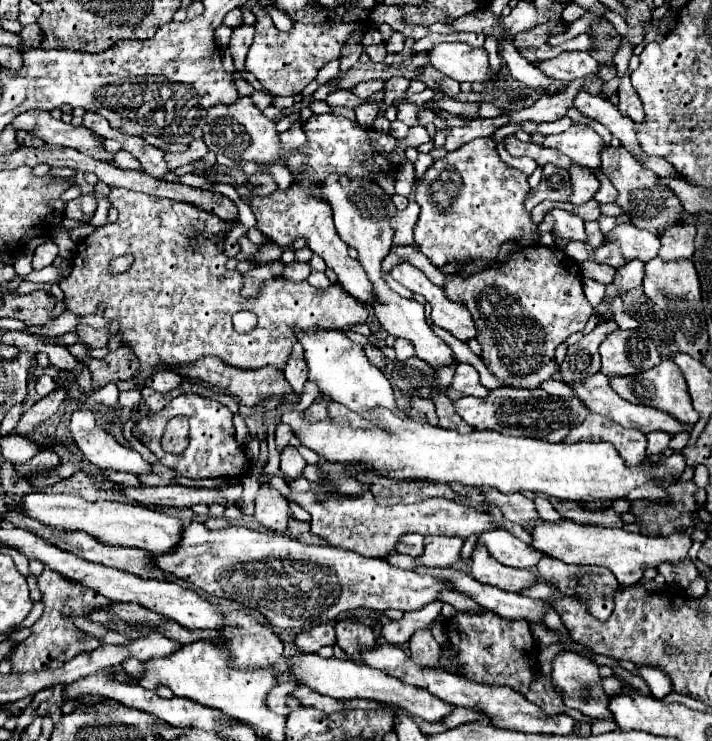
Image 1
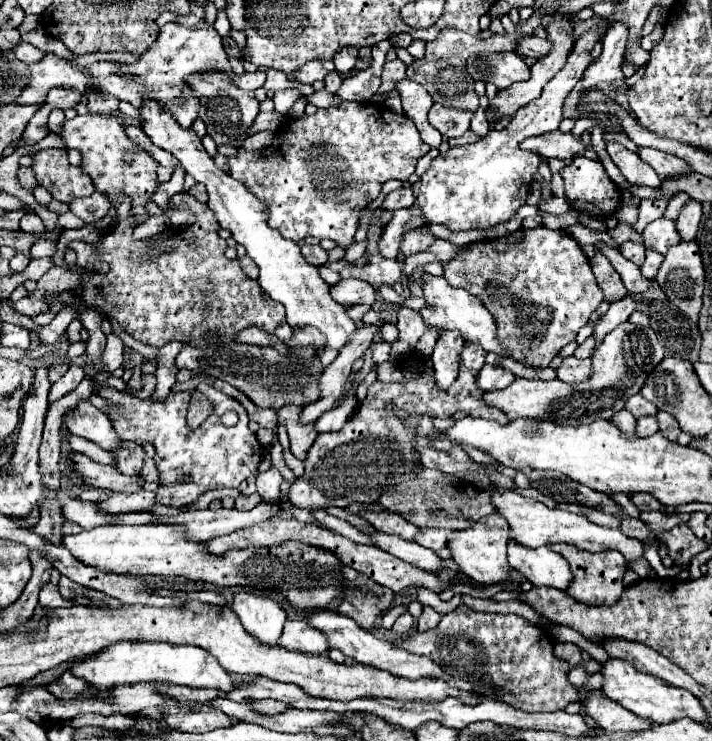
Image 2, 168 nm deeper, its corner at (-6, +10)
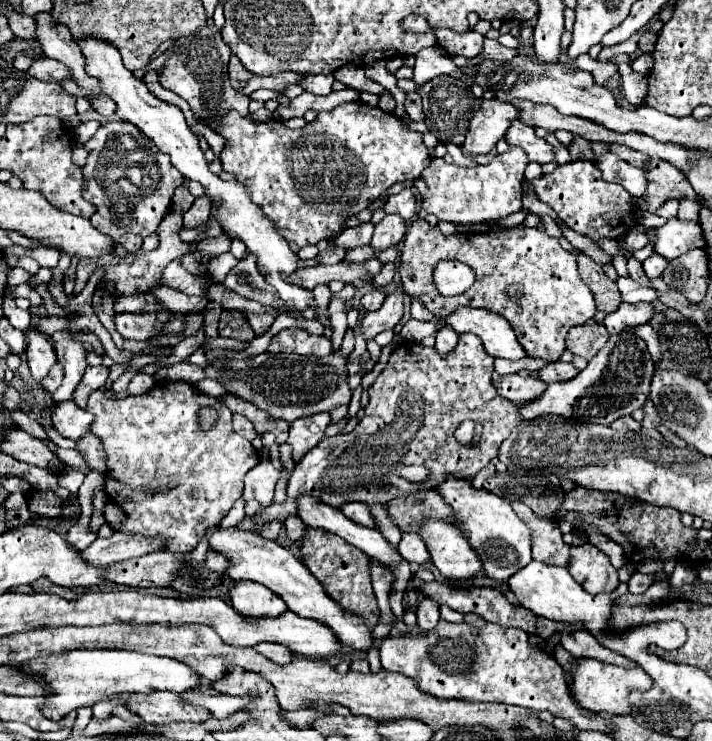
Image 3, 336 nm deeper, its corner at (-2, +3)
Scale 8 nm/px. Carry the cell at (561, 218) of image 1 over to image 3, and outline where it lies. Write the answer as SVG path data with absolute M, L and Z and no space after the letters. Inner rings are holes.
M619 277L617 279L619 291L623 295L623 301L627 303L639 303L639 301L655 301L659 297L659 291L651 289L651 287L643 287L637 281L629 279L629 277Z

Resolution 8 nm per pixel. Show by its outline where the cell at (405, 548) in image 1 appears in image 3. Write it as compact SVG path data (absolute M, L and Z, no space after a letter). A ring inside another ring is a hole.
M349 503L349 505L343 505L341 507L341 513L349 519L353 519L355 523L361 523L365 527L375 527L375 519L371 517L369 509L365 503Z

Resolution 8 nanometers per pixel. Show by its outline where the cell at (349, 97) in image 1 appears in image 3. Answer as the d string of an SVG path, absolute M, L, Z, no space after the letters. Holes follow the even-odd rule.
M305 73L301 77L299 85L305 91L317 93L317 95L329 95L331 93L331 85L333 85L333 75L313 75L313 73Z

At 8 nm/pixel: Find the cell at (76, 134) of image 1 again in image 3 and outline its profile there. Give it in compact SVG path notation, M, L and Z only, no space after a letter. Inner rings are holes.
M109 121L101 125L85 147L89 157L83 167L83 197L97 207L91 225L109 235L117 245L137 253L143 239L155 233L157 225L171 209L173 193L183 183L183 175L173 169L169 157L161 153L153 141L127 121Z

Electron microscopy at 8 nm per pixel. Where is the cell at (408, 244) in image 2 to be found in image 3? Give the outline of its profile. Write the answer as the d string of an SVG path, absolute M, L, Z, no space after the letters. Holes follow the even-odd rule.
M413 219L409 225L409 231L403 241L401 249L401 281L403 289L411 299L421 301L435 317L447 317L453 313L453 309L459 307L471 307L479 309L485 307L487 311L493 311L501 317L507 317L511 323L521 347L529 353L529 357L545 359L545 361L557 361L561 353L565 351L565 337L567 331L575 325L585 323L595 315L595 301L593 293L589 287L581 281L577 273L577 263L575 255L565 251L557 239L549 237L545 231L539 229L527 229L527 227L511 227L511 229L497 229L497 231L487 231L487 233L457 233L445 237L439 227L431 227L425 219ZM441 259L457 259L467 263L475 271L475 283L471 291L461 293L459 297L441 297L437 287L433 285L433 267Z

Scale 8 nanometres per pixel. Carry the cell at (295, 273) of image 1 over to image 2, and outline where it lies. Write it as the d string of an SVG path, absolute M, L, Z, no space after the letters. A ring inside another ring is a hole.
M305 244L305 246L301 248L301 254L303 254L303 258L305 258L309 264L313 264L313 266L321 266L321 264L327 262L327 252L325 252L321 246L309 246L309 244Z

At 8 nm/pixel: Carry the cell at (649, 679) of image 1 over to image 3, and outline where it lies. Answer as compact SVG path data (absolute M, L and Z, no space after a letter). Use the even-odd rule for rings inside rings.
M559 623L559 625L557 625L557 633L561 635L561 645L563 645L575 659L591 657L591 659L597 659L597 661L603 661L603 663L621 665L621 667L633 667L633 665L637 665L637 663L629 661L627 657L605 649L603 645L599 645L597 639L593 639L591 633L583 631L583 629L571 629L571 627Z

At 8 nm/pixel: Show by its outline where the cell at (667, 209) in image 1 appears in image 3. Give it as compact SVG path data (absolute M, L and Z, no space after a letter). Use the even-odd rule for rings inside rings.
M605 153L601 157L595 157L597 169L601 171L603 181L613 181L623 185L633 197L643 197L647 189L647 179L643 169L629 165L627 161L621 161L615 153Z

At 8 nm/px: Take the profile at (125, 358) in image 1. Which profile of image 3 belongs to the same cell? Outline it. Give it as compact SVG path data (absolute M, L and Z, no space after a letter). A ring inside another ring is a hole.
M261 353L249 359L215 359L211 367L205 369L207 377L217 379L233 395L255 403L259 409L269 413L275 419L285 419L293 423L299 417L309 417L323 411L333 411L335 407L349 405L351 387L347 383L347 359L339 353L327 357L301 357L285 353Z

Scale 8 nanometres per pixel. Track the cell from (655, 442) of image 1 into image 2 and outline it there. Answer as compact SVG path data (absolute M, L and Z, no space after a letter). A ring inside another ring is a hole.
M645 416L645 418L639 418L637 420L637 434L643 438L643 436L651 436L651 434L657 434L659 432L659 422L655 416Z

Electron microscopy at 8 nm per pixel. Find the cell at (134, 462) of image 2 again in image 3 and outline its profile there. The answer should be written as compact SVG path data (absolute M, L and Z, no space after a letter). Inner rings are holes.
M87 433L85 437L81 437L81 441L77 441L75 449L81 453L89 469L105 473L105 453L103 453L103 445L99 437L95 437L93 433Z

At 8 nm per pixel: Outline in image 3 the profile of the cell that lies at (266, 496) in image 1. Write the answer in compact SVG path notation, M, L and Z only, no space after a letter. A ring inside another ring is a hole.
M263 459L259 461L249 473L245 473L245 491L243 491L243 499L255 499L259 501L263 507L273 503L273 491L275 491L275 483L277 483L279 471L273 467L271 459Z

